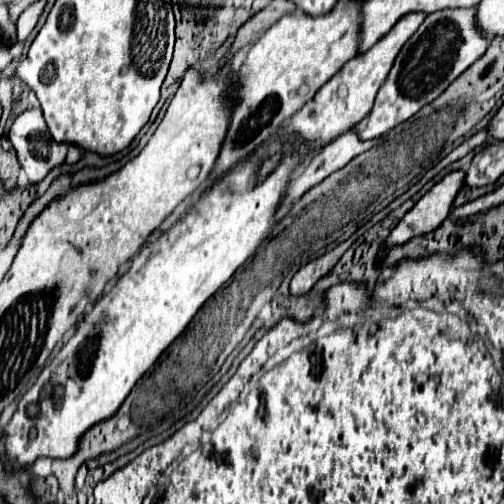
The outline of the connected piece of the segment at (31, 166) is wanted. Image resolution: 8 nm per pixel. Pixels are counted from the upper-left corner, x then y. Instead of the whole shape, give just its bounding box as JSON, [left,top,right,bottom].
[8,109,68,185]

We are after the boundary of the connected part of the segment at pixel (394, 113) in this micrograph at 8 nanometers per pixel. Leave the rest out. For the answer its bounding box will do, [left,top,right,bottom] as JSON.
[358,9,490,141]

